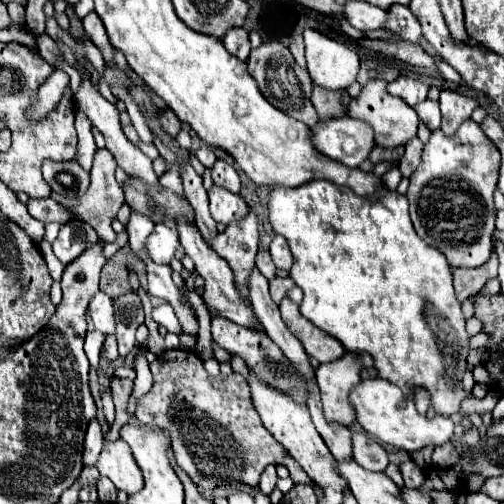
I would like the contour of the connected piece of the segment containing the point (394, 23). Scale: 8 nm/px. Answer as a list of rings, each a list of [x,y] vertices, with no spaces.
[[[390,5],[388,11],[390,11],[390,17],[388,17],[388,25],[384,25],[384,31],[392,33],[394,37],[406,43],[422,41],[420,23],[406,5]]]

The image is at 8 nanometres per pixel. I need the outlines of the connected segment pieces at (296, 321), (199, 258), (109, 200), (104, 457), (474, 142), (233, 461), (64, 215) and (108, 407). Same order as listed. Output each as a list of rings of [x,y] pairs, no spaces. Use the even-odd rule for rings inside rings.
[[[288,297],[282,299],[280,313],[282,313],[286,327],[304,345],[304,351],[308,353],[308,357],[314,357],[318,363],[330,363],[344,355],[344,347],[340,345],[340,341],[326,335],[316,325],[312,325],[308,319],[304,319],[302,313],[298,311],[298,305],[290,301]]]
[[[180,221],[180,223],[178,223],[178,235],[180,235],[180,243],[182,243],[186,255],[194,261],[196,271],[198,271],[198,273],[204,277],[204,281],[206,281],[204,291],[202,291],[202,301],[204,301],[204,305],[208,307],[210,317],[224,317],[224,319],[228,319],[228,321],[232,321],[232,323],[242,325],[242,327],[252,327],[252,325],[256,323],[256,315],[254,315],[252,307],[248,307],[248,305],[240,299],[238,291],[236,291],[236,285],[234,285],[234,279],[232,279],[232,277],[234,277],[234,275],[232,275],[232,269],[228,267],[228,263],[226,263],[214,249],[210,249],[210,247],[202,241],[202,235],[200,235],[200,231],[198,231],[196,227],[190,227],[190,225],[186,225],[184,221]]]
[[[98,149],[94,155],[94,167],[90,171],[92,183],[80,203],[72,207],[72,219],[84,221],[100,233],[100,239],[110,243],[116,239],[114,229],[110,227],[118,209],[124,203],[120,185],[114,179],[116,159],[108,149]]]
[[[122,439],[104,441],[96,467],[102,477],[108,477],[116,485],[116,489],[126,491],[128,495],[144,487],[142,471],[130,453],[130,447]]]
[[[472,119],[464,121],[456,135],[446,137],[440,129],[430,135],[428,145],[422,151],[420,167],[410,175],[408,187],[408,203],[410,203],[410,217],[412,225],[420,239],[428,245],[442,251],[452,267],[480,267],[488,261],[492,253],[492,231],[496,219],[496,207],[492,201],[492,193],[498,183],[498,169],[500,169],[500,153],[488,141],[484,131]]]
[[[172,349],[164,351],[152,365],[152,375],[154,375],[154,385],[152,389],[138,399],[136,405],[136,419],[144,425],[156,425],[156,427],[166,427],[172,437],[172,451],[176,457],[176,463],[182,471],[188,473],[188,477],[194,481],[194,485],[202,489],[214,489],[224,483],[246,483],[256,487],[256,471],[264,471],[266,465],[278,463],[278,461],[288,461],[288,471],[302,471],[300,465],[286,453],[286,449],[270,437],[270,433],[264,429],[252,399],[250,399],[250,389],[248,383],[244,381],[242,375],[232,373],[228,379],[216,377],[212,379],[198,355],[192,351],[184,349]]]
[[[46,197],[46,199],[30,199],[28,201],[28,211],[32,217],[36,217],[42,223],[52,223],[52,221],[60,221],[60,223],[68,223],[70,221],[70,211],[62,209],[54,199]]]
[[[106,391],[106,393],[102,395],[102,405],[104,405],[106,425],[112,427],[112,425],[114,425],[114,403],[112,403],[112,397],[110,397],[110,391]]]

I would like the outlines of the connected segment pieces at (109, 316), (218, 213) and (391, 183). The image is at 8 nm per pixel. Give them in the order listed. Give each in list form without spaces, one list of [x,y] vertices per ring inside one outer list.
[[[98,291],[92,301],[90,301],[90,315],[92,315],[92,321],[94,321],[94,327],[102,333],[114,333],[116,329],[116,323],[114,323],[114,307],[112,307],[112,299]]]
[[[212,187],[210,193],[210,215],[216,223],[234,225],[248,215],[248,205],[240,195],[234,195],[222,187]]]
[[[398,167],[390,169],[383,177],[382,182],[389,190],[396,190],[400,181],[402,180],[402,174]]]

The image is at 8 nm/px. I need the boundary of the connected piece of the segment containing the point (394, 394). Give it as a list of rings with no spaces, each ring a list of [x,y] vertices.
[[[366,379],[360,381],[360,385],[356,385],[350,391],[350,403],[356,411],[356,421],[362,425],[362,429],[370,435],[374,435],[378,441],[388,443],[392,447],[398,449],[406,449],[406,451],[418,451],[426,445],[442,445],[444,441],[448,441],[452,437],[452,429],[454,423],[448,417],[422,417],[418,415],[416,407],[414,407],[414,399],[402,399],[402,391],[396,389],[396,385],[390,385],[386,379]]]

